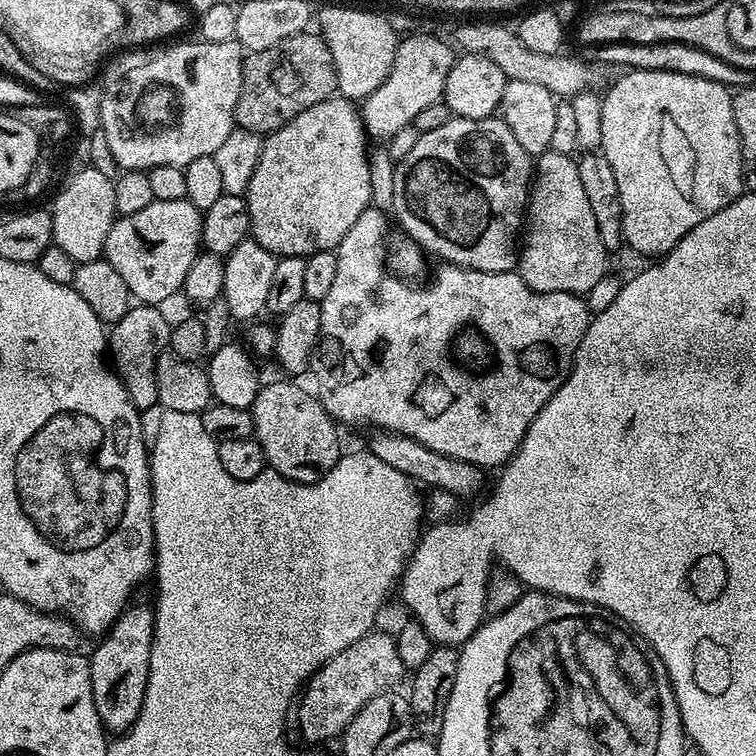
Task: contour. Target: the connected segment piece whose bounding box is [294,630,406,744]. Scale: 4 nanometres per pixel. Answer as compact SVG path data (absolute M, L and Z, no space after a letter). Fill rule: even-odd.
M379 630L367 632L358 642L346 646L346 650L334 654L309 678L294 708L301 738L308 744L320 744L335 736L337 739L370 698L393 691L403 676L405 679L406 670L402 658L398 658L395 639Z

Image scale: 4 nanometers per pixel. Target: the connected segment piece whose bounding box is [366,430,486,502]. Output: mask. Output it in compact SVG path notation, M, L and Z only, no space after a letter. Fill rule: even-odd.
M376 430L371 435L372 437L366 444L367 451L372 452L374 458L382 458L382 462L394 466L394 470L406 474L406 478L410 478L417 485L425 484L425 489L446 490L447 493L454 494L461 502L467 502L471 496L479 497L485 491L484 476L486 476L486 472L476 464L458 458L450 458L446 454L438 454L434 450L422 446L422 442L409 436L399 436L396 432Z

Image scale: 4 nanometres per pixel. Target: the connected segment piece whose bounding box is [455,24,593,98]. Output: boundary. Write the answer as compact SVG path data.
M464 24L456 32L455 43L461 44L465 53L474 56L485 56L502 70L508 80L518 82L535 82L538 86L546 86L557 98L571 98L580 92L589 91L593 69L575 55L538 54L538 50L530 50L526 42L512 29L503 28L500 24Z

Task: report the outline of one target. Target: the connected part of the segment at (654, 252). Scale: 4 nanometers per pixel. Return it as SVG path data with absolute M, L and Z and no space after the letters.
M645 68L625 71L613 82L612 89L608 93L606 91L603 93L600 148L606 162L610 162L610 170L614 170L614 178L618 182L618 198L622 202L620 228L624 231L623 243L625 245L629 244L634 251L641 252L644 256L652 256L648 258L666 256L670 250L674 250L674 246L678 246L678 242L682 242L682 238L686 238L686 234L690 234L690 230L694 230L694 226L698 226L698 222L706 222L706 218L718 214L718 210L730 206L730 202L734 202L739 196L744 195L746 191L746 185L744 185L746 161L744 151L740 149L738 126L734 122L732 97L733 93L726 84L719 84L701 76L691 76L681 72L659 72Z

